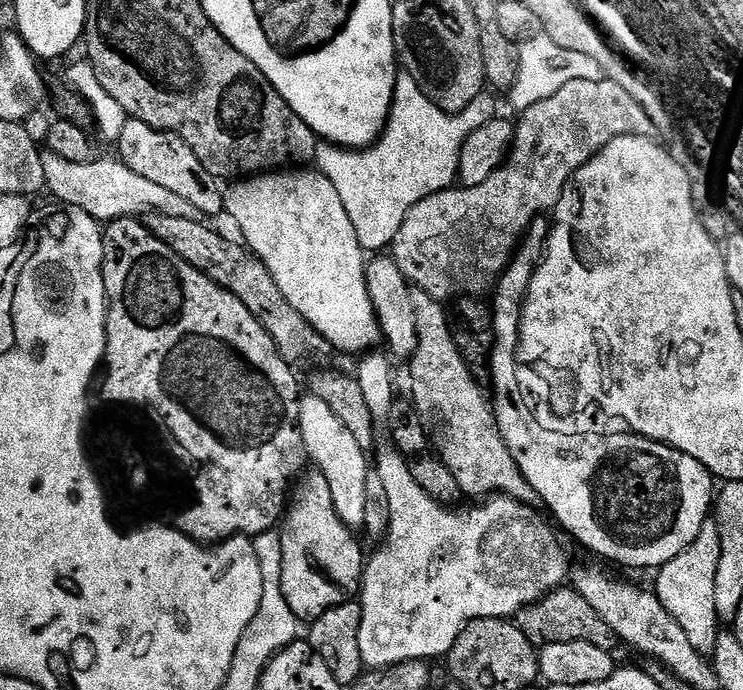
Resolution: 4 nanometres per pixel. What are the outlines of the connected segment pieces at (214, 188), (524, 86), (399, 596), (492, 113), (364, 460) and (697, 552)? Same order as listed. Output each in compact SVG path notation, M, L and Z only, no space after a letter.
M130 118L122 126L118 147L120 147L119 160L126 166L130 166L130 170L134 170L134 174L142 174L142 178L155 182L158 186L163 186L165 190L170 190L173 194L180 195L185 202L194 205L194 210L198 210L201 217L212 218L208 216L223 217L225 215L224 198L226 192L221 181L212 176L210 170L206 170L206 166L202 166L202 162L198 162L198 154L194 154L194 150L182 138L178 138L172 132L160 132L157 128L146 126L146 122Z
M549 36L530 38L530 42L519 45L519 49L518 78L514 78L514 86L506 93L506 99L516 107L517 113L543 102L545 98L550 98L569 82L598 82L605 79L602 66L598 66L594 58L578 54L578 50L566 50L563 46L558 46L558 42L554 42L554 38Z
M395 450L382 453L380 461L377 464L375 461L374 464L375 472L380 475L382 482L386 485L386 499L390 502L390 526L382 540L384 545L373 556L371 553L367 557L364 566L364 579L358 593L358 603L362 610L362 626L358 630L358 648L362 650L362 662L365 669L368 670L389 668L407 660L428 662L431 661L431 656L447 657L449 650L458 638L458 634L462 634L462 630L467 624L482 618L515 617L523 608L537 604L547 592L561 587L567 581L564 579L568 576L568 552L564 549L563 542L560 541L561 533L557 531L553 521L543 511L540 511L541 513L535 512L537 509L533 505L523 504L521 500L499 494L477 503L480 504L477 508L460 506L453 510L451 507L439 504L434 498L430 498L430 494L426 494L426 490L422 490L422 486L418 486L418 482L414 482L414 474L410 474L408 465L409 461Z
M401 71L396 77L388 121L375 144L353 150L339 144L317 143L315 167L334 182L334 190L338 190L342 206L346 206L350 222L354 222L365 253L387 249L415 204L457 183L458 158L466 138L497 115L497 97L488 95L492 94L481 94L465 112L449 114L422 94L410 73Z
M311 394L305 395L300 402L300 433L315 471L326 474L326 482L330 482L330 495L334 497L334 510L338 510L338 518L342 518L348 528L363 529L366 518L366 478L370 471L369 453L358 446L350 430L338 422L338 414L334 414L334 410L330 410L322 398Z
M709 518L702 526L698 538L694 538L694 542L690 542L690 546L686 546L686 550L682 550L678 558L670 558L670 562L666 562L655 573L654 591L662 602L662 606L666 606L670 618L674 618L678 626L682 626L682 631L694 646L694 650L698 650L701 656L706 657L711 657L715 651L722 631L722 621L714 606L714 578L718 578L718 558L722 558L722 538L719 530L716 529L715 519Z

